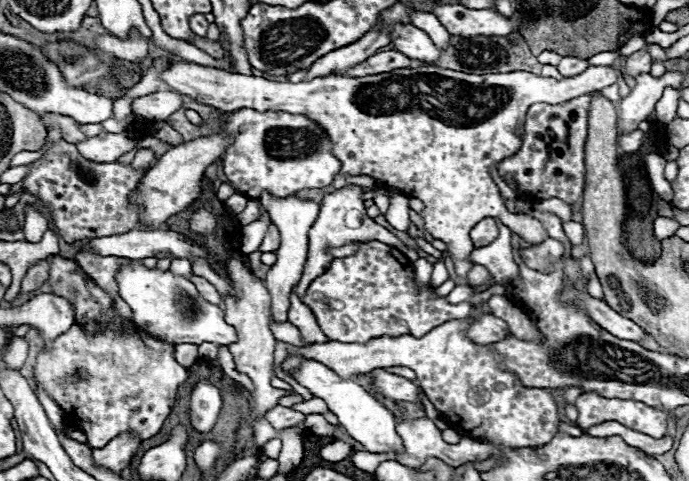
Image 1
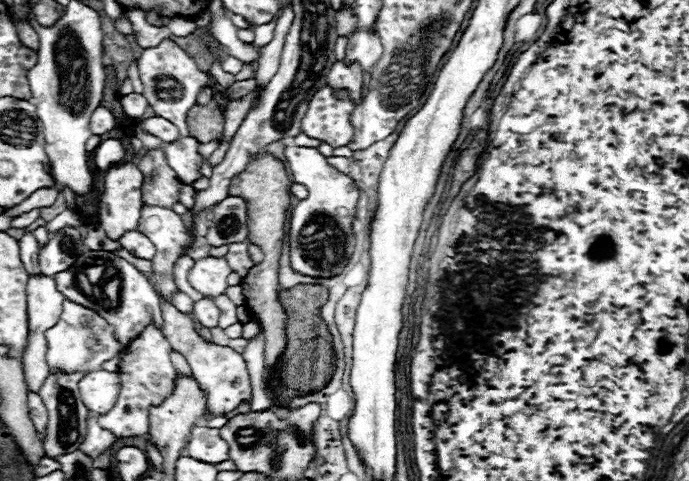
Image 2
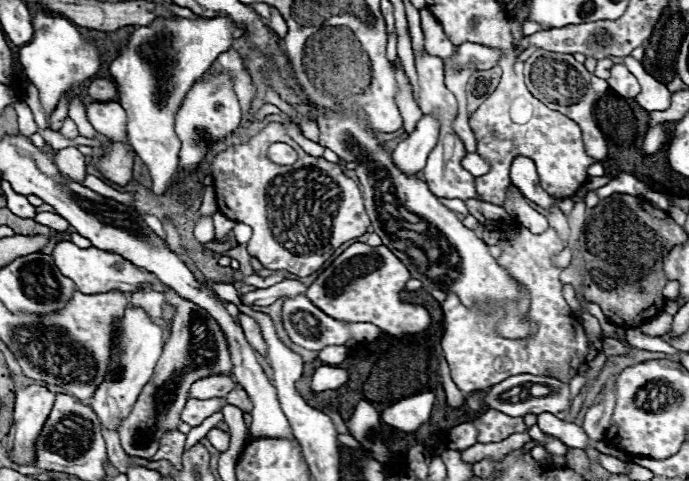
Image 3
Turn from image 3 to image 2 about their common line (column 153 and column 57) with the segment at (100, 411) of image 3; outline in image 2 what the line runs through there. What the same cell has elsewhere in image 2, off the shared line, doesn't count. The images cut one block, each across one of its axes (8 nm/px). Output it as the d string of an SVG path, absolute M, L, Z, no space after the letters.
M64 300L58 324L46 332L46 342L48 342L46 362L48 362L50 374L96 372L102 368L104 362L108 362L110 358L118 356L124 350L124 346L114 338L114 328L98 312L70 300Z

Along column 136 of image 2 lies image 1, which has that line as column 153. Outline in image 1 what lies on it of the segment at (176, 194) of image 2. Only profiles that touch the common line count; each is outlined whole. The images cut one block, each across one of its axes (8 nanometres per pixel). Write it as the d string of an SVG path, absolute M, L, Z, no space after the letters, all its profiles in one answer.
M58 140L42 152L40 160L30 164L30 174L22 180L22 192L36 196L68 244L84 238L118 236L138 226L140 206L132 202L132 194L152 166L154 162L148 168L134 170L132 164L92 162L80 156L74 144Z

